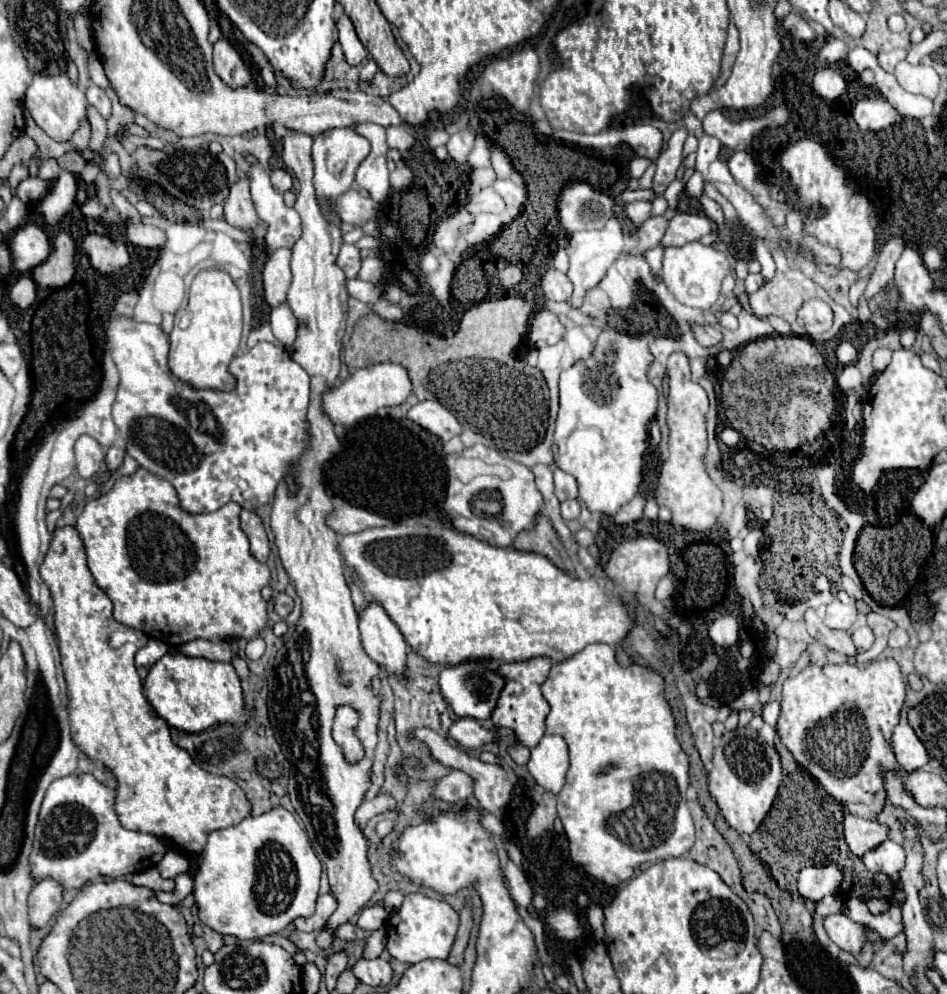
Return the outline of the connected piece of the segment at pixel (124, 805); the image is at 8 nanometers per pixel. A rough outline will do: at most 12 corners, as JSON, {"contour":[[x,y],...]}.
{"contour":[[76,527],[40,575],[72,741],[126,829],[200,853],[250,803],[172,743]]}

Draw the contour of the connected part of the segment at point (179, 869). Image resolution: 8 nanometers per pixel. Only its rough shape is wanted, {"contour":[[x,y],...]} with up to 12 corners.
{"contour":[[172,849],[158,863],[160,875],[174,879],[188,873],[190,861]]}

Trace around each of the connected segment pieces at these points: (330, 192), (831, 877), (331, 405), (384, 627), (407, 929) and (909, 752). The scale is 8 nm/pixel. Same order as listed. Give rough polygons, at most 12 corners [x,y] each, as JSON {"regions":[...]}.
{"regions":[[[352,127],[314,137],[314,189],[322,213],[354,183],[370,153]],[[804,867],[798,893],[810,901],[838,893],[842,869]],[[406,367],[353,368],[322,395],[336,425],[356,425],[410,399]],[[378,601],[360,611],[366,653],[404,673],[406,641]],[[406,895],[388,917],[386,949],[408,965],[446,959],[458,913]],[[900,721],[892,747],[902,771],[928,763],[928,753],[912,727]]]}

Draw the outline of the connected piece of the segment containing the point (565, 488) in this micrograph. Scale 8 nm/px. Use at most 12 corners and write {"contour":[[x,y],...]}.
{"contour":[[554,467],[558,501],[574,499],[574,477]]}

